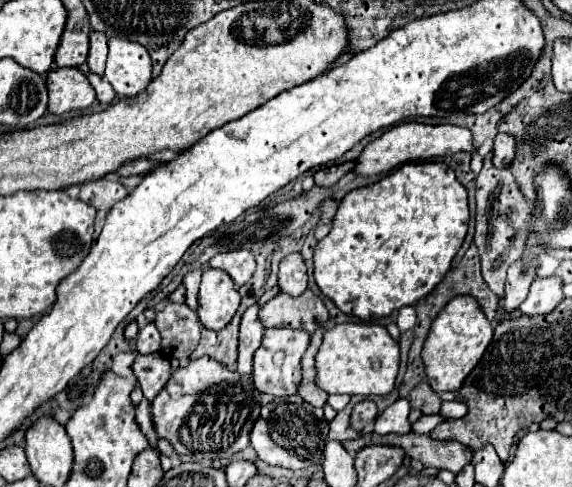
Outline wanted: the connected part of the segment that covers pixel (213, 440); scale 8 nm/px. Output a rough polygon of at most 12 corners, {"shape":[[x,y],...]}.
{"shape":[[204,355],[152,401],[154,429],[188,461],[250,445],[252,375]]}

